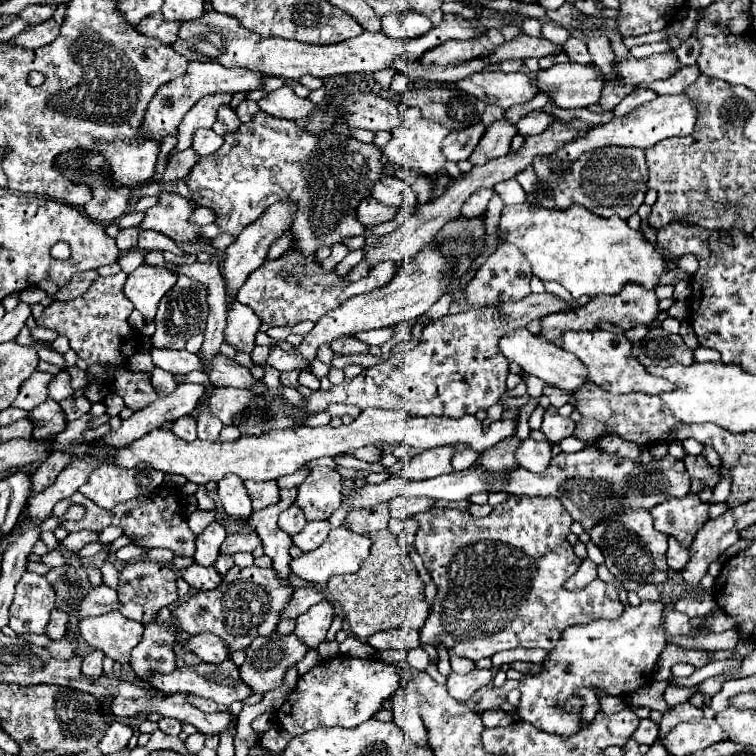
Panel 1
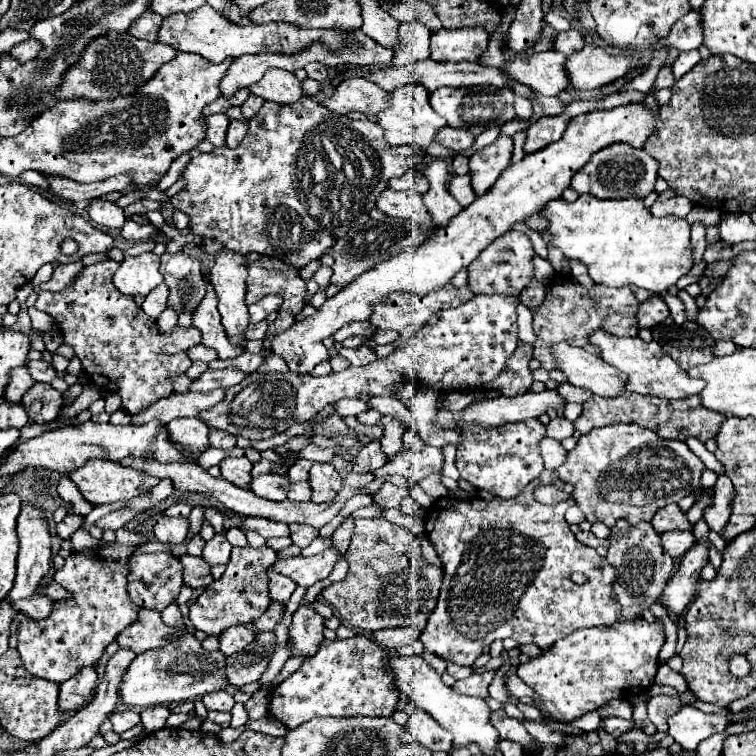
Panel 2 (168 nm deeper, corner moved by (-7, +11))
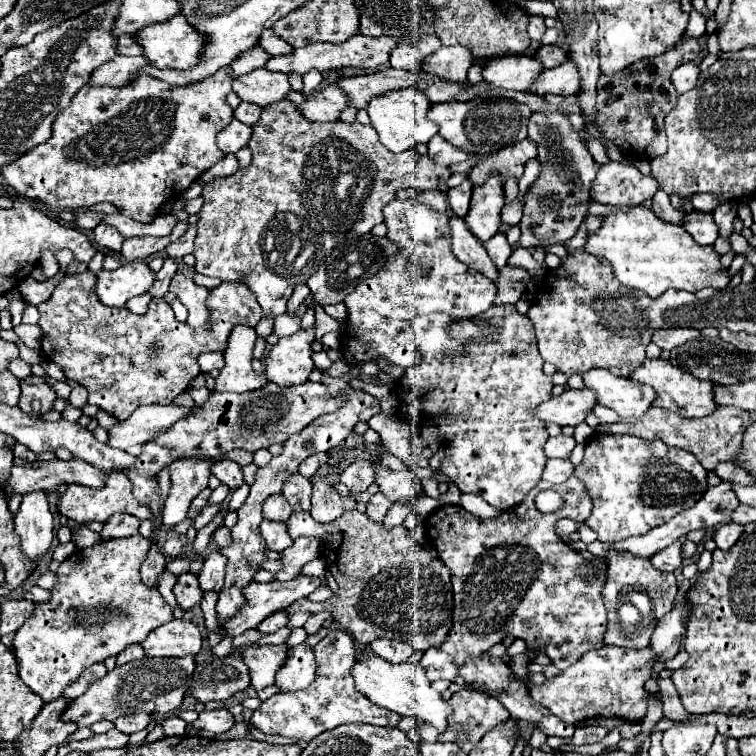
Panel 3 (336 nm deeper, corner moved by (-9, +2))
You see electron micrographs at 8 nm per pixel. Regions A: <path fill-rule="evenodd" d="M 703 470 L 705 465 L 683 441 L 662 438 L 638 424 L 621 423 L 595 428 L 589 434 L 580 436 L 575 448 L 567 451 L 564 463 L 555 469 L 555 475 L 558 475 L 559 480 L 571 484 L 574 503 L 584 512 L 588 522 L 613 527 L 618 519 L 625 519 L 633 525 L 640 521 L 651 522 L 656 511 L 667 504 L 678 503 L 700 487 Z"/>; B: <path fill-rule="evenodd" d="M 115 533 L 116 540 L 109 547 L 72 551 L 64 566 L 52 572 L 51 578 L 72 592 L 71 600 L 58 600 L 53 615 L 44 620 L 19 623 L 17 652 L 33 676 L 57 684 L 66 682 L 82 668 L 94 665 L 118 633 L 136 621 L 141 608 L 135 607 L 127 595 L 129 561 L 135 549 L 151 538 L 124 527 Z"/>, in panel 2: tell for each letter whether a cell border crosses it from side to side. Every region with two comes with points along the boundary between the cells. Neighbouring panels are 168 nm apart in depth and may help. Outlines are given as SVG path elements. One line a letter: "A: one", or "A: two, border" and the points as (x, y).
A: one
B: one

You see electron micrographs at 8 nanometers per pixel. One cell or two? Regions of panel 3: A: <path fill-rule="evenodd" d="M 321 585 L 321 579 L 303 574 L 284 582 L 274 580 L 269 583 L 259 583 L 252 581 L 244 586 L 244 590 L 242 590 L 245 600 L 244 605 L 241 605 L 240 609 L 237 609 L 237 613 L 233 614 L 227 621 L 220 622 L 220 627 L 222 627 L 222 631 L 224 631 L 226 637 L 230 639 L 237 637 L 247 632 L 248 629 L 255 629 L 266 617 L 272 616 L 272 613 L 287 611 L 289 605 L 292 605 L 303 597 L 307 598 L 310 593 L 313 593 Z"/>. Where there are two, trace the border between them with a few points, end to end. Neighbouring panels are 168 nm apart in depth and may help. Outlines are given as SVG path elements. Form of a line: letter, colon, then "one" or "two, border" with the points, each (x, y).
A: one

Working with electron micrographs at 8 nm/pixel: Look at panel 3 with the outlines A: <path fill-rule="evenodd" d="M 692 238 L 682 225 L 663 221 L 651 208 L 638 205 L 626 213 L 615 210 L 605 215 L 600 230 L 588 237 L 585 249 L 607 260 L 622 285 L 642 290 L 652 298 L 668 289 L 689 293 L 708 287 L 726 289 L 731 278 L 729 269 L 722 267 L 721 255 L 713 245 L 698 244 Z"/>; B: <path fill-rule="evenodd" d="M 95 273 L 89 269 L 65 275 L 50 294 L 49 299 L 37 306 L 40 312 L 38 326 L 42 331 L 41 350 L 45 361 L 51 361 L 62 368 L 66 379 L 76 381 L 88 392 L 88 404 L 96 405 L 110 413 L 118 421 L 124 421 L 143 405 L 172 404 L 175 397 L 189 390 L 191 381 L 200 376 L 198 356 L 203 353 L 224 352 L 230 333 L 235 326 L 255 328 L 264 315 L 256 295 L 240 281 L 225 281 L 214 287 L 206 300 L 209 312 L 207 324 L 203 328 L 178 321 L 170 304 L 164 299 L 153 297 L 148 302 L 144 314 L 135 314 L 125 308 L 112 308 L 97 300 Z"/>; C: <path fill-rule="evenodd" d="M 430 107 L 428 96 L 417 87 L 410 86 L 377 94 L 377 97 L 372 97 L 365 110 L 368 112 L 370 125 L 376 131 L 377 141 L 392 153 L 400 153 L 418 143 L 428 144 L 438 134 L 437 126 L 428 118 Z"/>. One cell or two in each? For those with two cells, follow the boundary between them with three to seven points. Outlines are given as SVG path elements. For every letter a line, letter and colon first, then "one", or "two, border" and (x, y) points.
A: one
B: one
C: one

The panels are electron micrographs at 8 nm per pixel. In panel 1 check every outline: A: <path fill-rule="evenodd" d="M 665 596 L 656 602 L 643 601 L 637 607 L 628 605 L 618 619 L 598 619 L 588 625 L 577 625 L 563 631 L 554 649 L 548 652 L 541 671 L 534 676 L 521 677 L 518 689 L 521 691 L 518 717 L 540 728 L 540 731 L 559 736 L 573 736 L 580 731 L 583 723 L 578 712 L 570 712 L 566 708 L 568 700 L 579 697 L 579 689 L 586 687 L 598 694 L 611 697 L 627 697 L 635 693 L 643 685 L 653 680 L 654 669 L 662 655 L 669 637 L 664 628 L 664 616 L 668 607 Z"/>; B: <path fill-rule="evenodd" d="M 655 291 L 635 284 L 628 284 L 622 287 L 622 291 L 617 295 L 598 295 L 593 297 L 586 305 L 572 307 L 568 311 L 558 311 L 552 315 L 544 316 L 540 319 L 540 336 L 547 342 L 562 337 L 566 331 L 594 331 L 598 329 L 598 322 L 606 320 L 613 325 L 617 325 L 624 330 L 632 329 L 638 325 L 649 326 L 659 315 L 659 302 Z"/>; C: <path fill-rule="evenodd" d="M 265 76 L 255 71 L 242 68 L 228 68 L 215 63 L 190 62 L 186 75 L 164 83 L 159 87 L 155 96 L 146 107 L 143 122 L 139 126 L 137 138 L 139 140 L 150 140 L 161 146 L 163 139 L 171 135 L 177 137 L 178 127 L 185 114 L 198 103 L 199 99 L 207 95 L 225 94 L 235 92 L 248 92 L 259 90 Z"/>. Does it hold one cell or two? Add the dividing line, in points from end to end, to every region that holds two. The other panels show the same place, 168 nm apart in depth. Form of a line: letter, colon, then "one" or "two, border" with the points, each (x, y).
A: one
B: one
C: one

